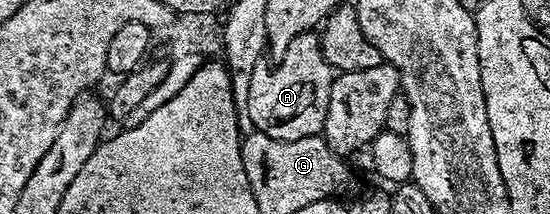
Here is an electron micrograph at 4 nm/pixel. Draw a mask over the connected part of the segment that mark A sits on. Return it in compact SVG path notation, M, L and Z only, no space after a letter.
M317 32L301 33L277 58L278 66L273 69L266 59L255 65L252 83L248 89L248 113L255 130L268 135L277 141L295 141L305 137L318 137L328 115L328 99L330 98L330 82L332 70L322 54L322 42Z

